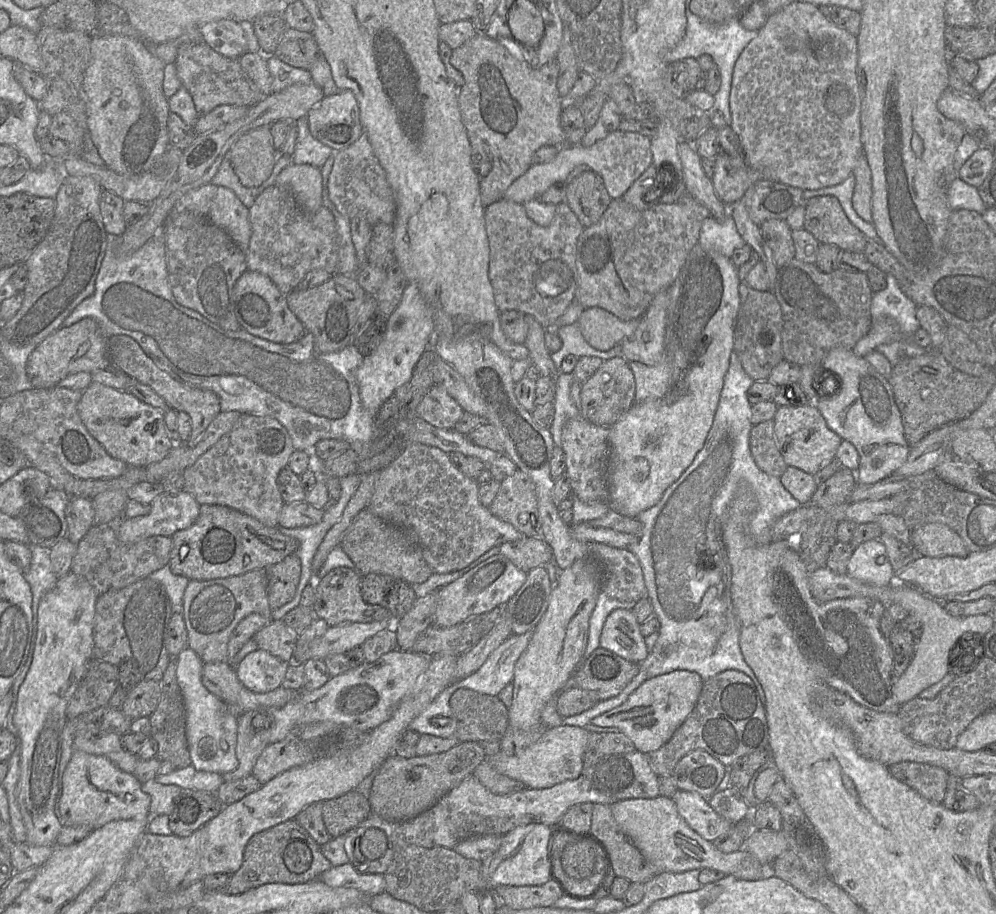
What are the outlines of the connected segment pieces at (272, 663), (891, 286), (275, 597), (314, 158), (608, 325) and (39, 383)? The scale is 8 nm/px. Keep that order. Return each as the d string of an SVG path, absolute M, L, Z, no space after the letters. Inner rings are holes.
M260 648L250 652L235 667L239 681L250 691L267 693L281 686L288 663Z
M886 274L886 282L885 289L872 294L872 321L881 316L893 318L904 334L904 338L880 346L889 347L895 354L906 349L915 349L917 352L925 353L928 349L913 341L913 335L920 328L916 317L917 304L903 292L893 275Z
M295 554L288 555L267 569L267 595L271 610L282 607L294 598L300 574L301 562Z
M307 116L294 122L298 130L292 164L309 164L321 168L327 159L336 151L315 139L309 130Z
M600 307L584 309L578 320L584 339L595 349L607 351L632 336L639 319L623 321Z
M84 318L71 326L59 328L45 338L31 353L26 364L26 373L32 388L52 388L70 374L91 373L109 367L106 336L94 319Z

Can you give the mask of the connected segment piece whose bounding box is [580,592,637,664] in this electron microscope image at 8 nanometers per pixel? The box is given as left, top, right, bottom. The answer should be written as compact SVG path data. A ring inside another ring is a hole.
M600 592L589 620L588 643L580 663L584 664L589 656L600 647L602 629L609 614L617 609L632 610L636 603L634 601L619 601Z

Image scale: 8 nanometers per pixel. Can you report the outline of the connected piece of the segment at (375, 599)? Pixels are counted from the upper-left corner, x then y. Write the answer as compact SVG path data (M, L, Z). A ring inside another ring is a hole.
M384 574L362 575L360 588L367 604L386 608L395 620L404 616L417 598L409 584Z

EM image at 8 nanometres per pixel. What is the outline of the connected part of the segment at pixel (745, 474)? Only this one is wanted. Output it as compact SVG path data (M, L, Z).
M733 351L714 420L702 449L682 475L665 490L659 502L637 516L642 524L642 535L628 550L633 552L640 562L648 598L652 603L654 615L660 622L660 629L653 649L640 664L639 673L624 690L619 695L592 706L596 711L604 710L602 714L624 704L648 679L676 670L695 672L703 681L726 670L741 671L753 681L760 700L763 705L765 703L763 687L742 655L739 644L740 629L733 613L731 590L723 583L722 526L725 512L740 481L746 481L750 485L758 501L758 507L748 523L748 535L757 544L771 543L775 522L783 515L800 508L802 504L785 489L780 478L762 471L752 456L749 438L753 424L747 391L754 382L744 370L737 353Z

